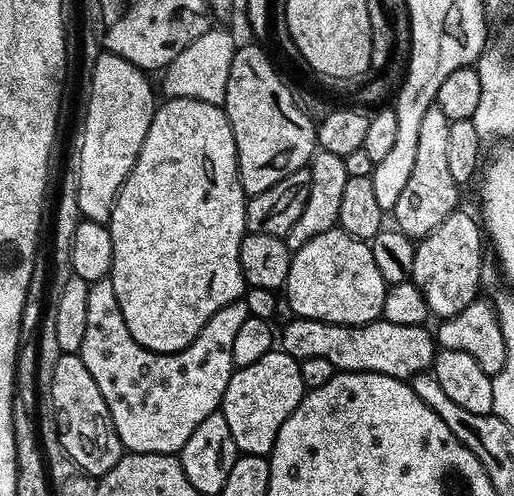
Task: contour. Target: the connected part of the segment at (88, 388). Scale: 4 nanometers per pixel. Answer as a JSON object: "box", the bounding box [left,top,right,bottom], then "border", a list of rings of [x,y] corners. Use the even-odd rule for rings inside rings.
{"box":[46,353,125,477],"border":[[[79,353],[60,354],[58,365],[54,365],[54,377],[50,377],[46,399],[52,402],[50,410],[60,433],[62,449],[66,449],[68,456],[87,475],[99,477],[118,465],[125,449],[114,429],[114,421],[110,421],[110,409],[106,409],[106,401],[102,401],[102,392],[98,390],[94,377],[90,377],[90,369],[82,365]]]}

